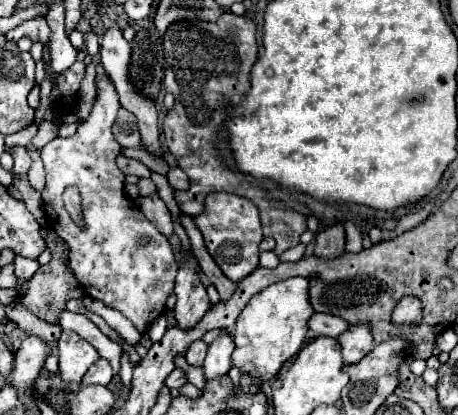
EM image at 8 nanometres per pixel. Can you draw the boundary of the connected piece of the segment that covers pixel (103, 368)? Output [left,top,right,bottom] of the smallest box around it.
[82,359,112,385]

